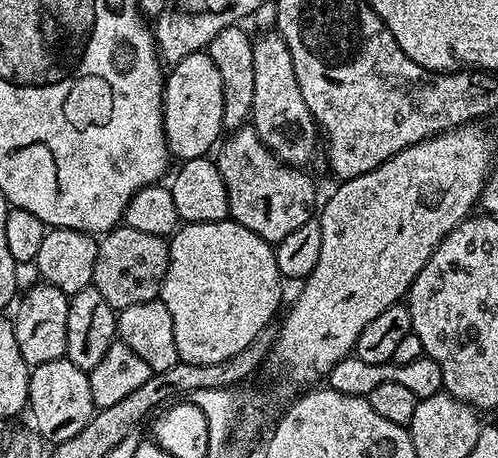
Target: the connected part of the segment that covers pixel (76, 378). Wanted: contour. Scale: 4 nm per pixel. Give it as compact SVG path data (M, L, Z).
M68 359L32 366L27 409L30 414L33 412L32 424L46 442L66 441L74 435L79 435L79 431L87 427L95 412L88 372L75 367L75 363Z

